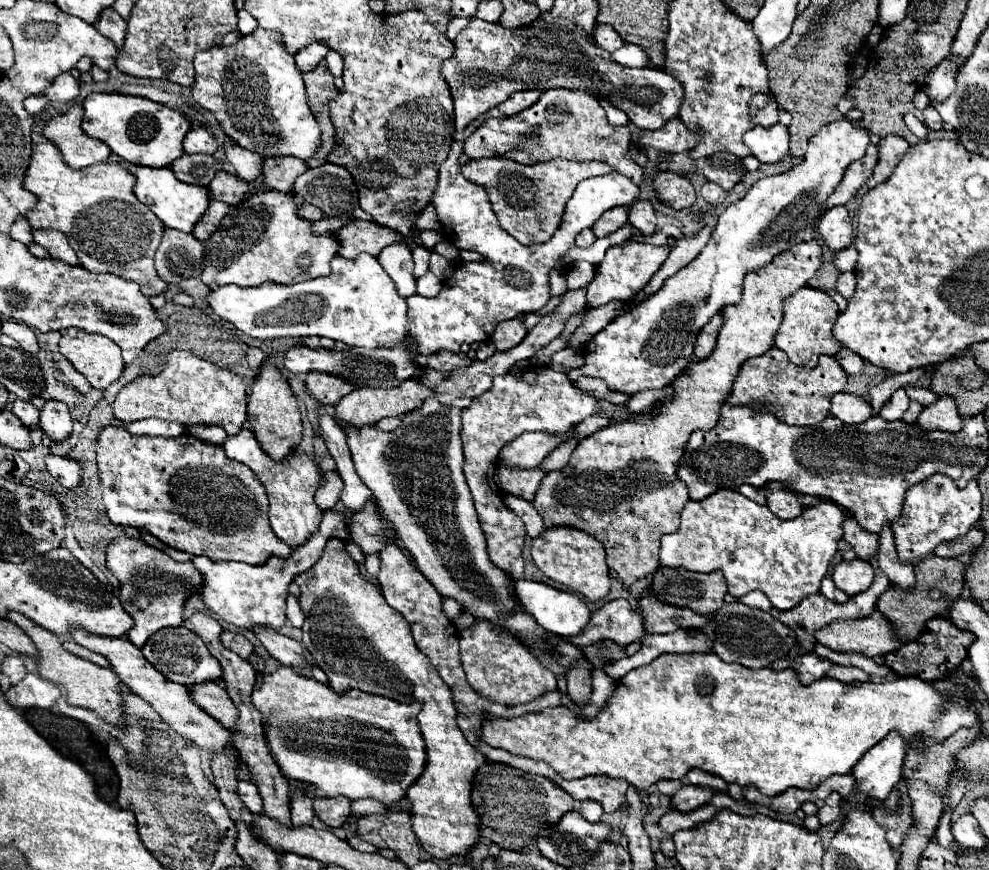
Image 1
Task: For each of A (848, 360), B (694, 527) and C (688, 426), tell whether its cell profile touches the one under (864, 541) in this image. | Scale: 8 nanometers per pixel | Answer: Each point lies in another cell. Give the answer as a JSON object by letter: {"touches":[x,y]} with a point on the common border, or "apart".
{"A":"apart","B":{"touches":[842,525]},"C":"apart"}

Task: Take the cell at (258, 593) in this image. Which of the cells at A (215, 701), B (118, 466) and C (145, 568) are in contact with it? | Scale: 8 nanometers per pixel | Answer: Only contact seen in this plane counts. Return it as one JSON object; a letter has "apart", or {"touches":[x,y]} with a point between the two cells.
{"A":"apart","B":{"touches":[244,561]},"C":{"touches":[200,574]}}

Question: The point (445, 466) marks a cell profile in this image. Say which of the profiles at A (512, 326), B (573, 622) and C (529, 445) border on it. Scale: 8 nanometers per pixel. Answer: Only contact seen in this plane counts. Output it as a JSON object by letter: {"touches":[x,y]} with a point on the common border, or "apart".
{"A":{"touches":[514,346]},"B":{"touches":[531,615]},"C":"apart"}

